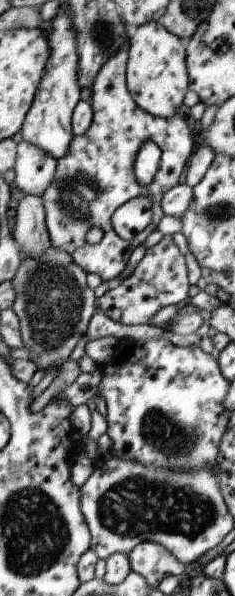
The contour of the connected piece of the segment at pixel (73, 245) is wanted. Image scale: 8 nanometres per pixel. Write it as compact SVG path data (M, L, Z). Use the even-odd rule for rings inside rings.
M129 39L125 40L118 50L103 64L99 74L95 76L92 92L87 94L91 106L91 123L83 135L74 135L70 147L65 154L57 159L55 179L52 186L40 195L43 198L47 210L47 227L51 236L51 243L56 249L62 249L71 255L71 259L88 274L98 274L103 281L117 279L124 270L131 252L138 245L142 245L144 238L153 230L156 230L159 220L164 216L161 204L161 196L172 188L181 177L184 176L185 164L192 154L191 123L182 117L182 114L174 114L168 118L155 117L141 108L132 100L125 85L125 64L127 61L127 48ZM150 139L158 146L161 157L158 161L157 171L153 180L146 186L140 186L133 173L133 162L135 161L139 146L144 140ZM137 196L149 196L151 198L151 221L142 232L139 232L130 240L122 240L111 227L111 216L114 210L131 198ZM90 225L96 225L102 229L103 235L98 243L87 244L83 240L83 234Z

